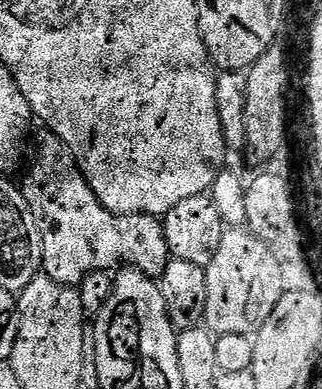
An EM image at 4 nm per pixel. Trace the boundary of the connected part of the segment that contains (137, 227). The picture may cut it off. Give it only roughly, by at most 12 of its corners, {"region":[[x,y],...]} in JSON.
{"region":[[36,131],[21,179],[42,271],[78,286],[173,259],[162,219],[117,216],[69,146]]}

